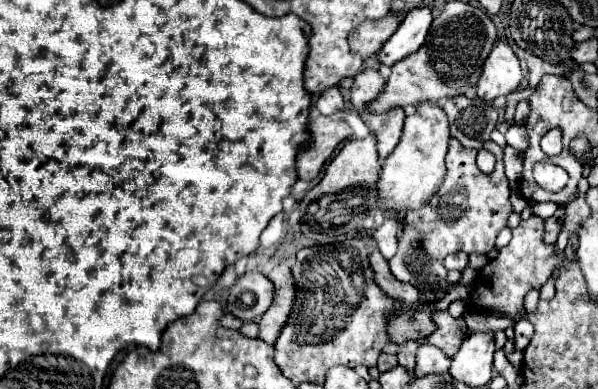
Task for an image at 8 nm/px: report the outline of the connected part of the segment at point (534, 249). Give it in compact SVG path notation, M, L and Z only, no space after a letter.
M530 217L520 221L516 229L512 229L512 239L506 247L500 249L498 257L482 267L474 281L474 293L470 295L472 303L478 303L476 309L484 311L504 311L514 317L524 303L524 295L530 289L540 289L546 279L554 275L554 269L564 265L564 253L554 255L554 245L546 245L542 241L544 235L544 219Z

